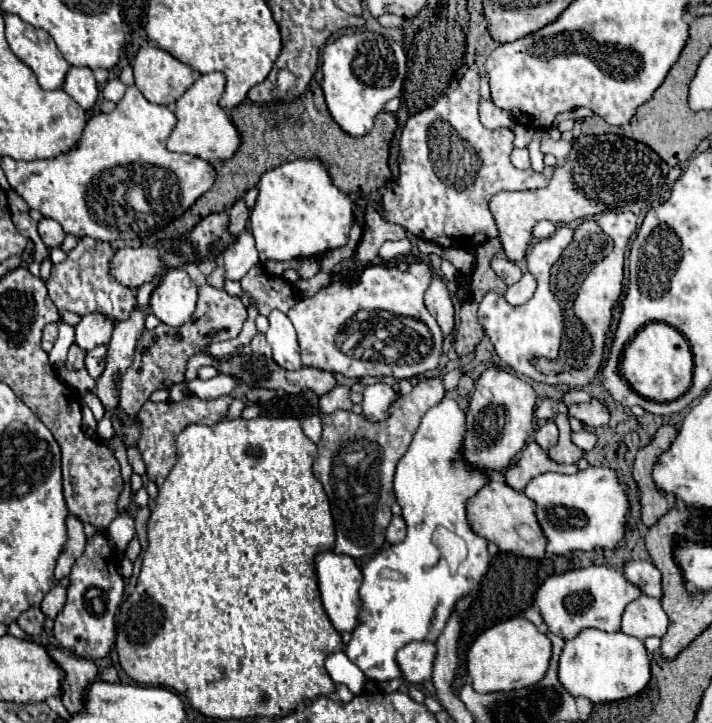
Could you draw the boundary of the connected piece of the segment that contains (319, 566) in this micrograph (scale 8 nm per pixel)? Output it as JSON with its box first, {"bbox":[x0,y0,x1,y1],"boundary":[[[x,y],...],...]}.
{"bbox":[315,550,363,632],"boundary":[[[333,550],[319,552],[315,556],[315,572],[317,572],[317,584],[321,592],[321,600],[325,606],[325,612],[335,626],[337,632],[351,632],[357,626],[357,614],[359,614],[359,586],[363,582],[363,574],[357,566],[357,562],[351,556],[335,554]]]}

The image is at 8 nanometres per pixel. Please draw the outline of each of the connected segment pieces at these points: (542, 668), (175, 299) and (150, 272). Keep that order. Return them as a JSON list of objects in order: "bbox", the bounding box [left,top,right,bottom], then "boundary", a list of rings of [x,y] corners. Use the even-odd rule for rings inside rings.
[{"bbox":[467,618,551,692],"boundary":[[[525,618],[503,620],[481,632],[467,650],[467,672],[475,692],[509,692],[537,684],[549,666],[551,642]]]},{"bbox":[149,270,197,326],"boundary":[[[167,270],[153,290],[149,310],[167,326],[185,324],[197,302],[197,286],[185,270]]]},{"bbox":[109,246,161,290],"boundary":[[[141,246],[141,248],[117,250],[111,260],[109,272],[119,284],[137,290],[143,284],[151,282],[159,272],[159,268],[161,262],[157,250],[151,246]]]}]

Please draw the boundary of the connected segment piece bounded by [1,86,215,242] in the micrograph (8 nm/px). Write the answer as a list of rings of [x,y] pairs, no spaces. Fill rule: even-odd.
[[[129,86],[123,100],[117,104],[117,108],[109,114],[95,114],[89,116],[85,130],[81,138],[75,142],[75,146],[67,152],[61,152],[59,156],[45,158],[45,160],[33,160],[33,162],[17,162],[11,158],[3,158],[1,168],[11,184],[11,188],[29,204],[29,208],[39,210],[43,216],[57,220],[65,234],[71,234],[75,238],[91,236],[103,242],[115,242],[115,240],[133,240],[133,238],[145,238],[155,234],[157,230],[165,228],[169,222],[179,218],[199,196],[203,196],[215,180],[213,166],[201,158],[189,156],[189,154],[173,154],[165,148],[165,142],[175,126],[175,114],[167,106],[151,104],[137,86]],[[139,186],[145,194],[145,200],[149,204],[147,214],[135,212],[127,204],[127,194]]]

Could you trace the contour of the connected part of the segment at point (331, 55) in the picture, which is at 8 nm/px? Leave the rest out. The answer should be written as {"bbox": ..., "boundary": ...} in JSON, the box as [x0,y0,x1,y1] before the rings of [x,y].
{"bbox":[323,30,405,136],"boundary":[[[363,30],[343,34],[323,50],[323,94],[333,120],[349,136],[365,136],[373,128],[373,118],[385,102],[401,94],[405,80],[405,50],[399,42]]]}

